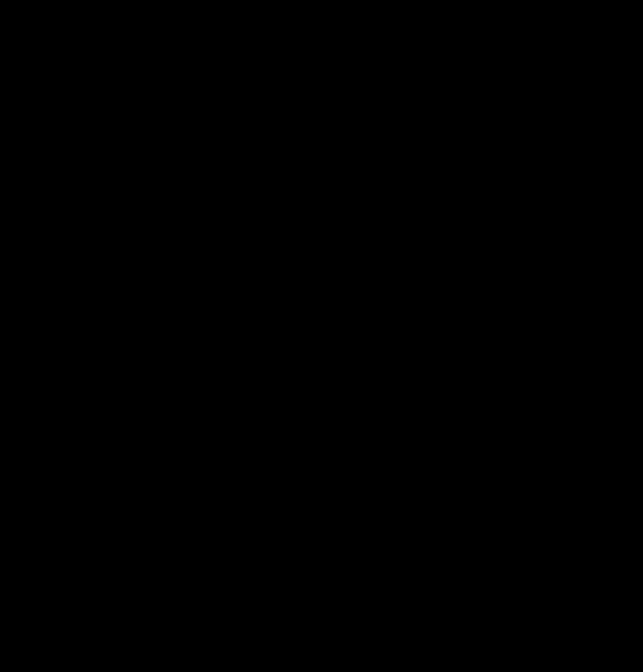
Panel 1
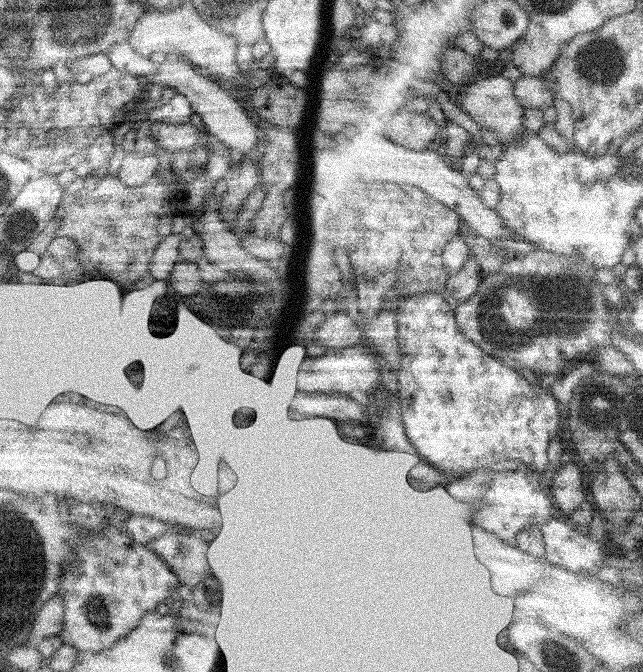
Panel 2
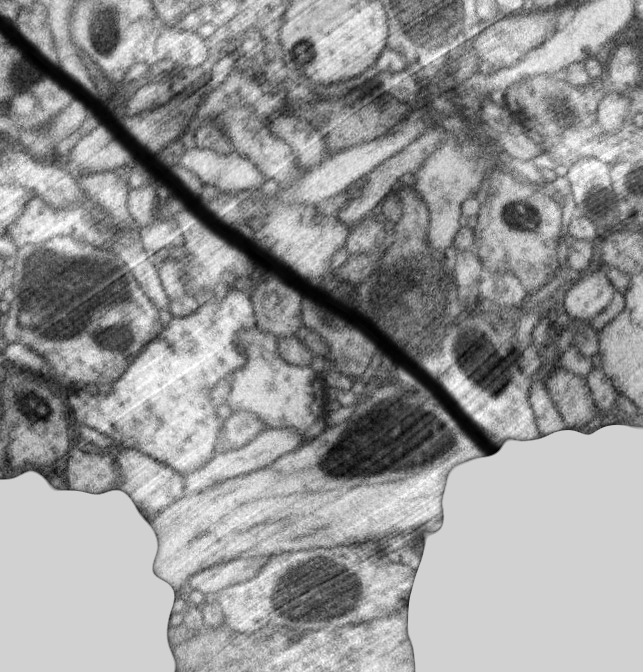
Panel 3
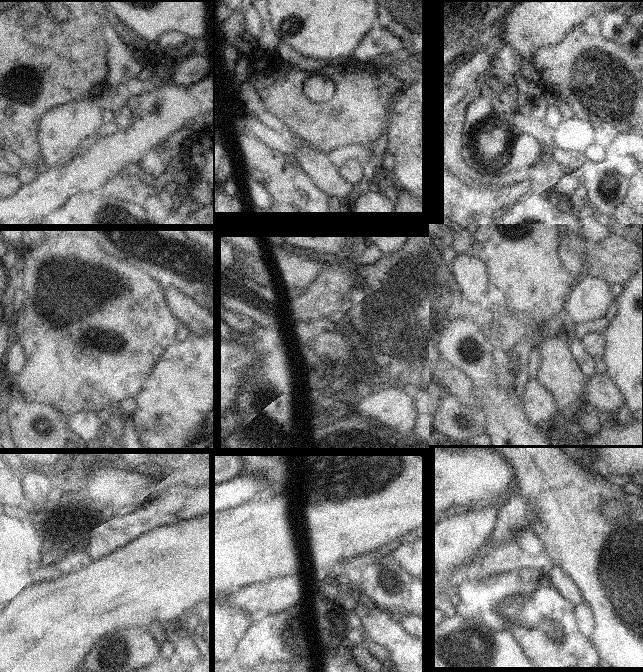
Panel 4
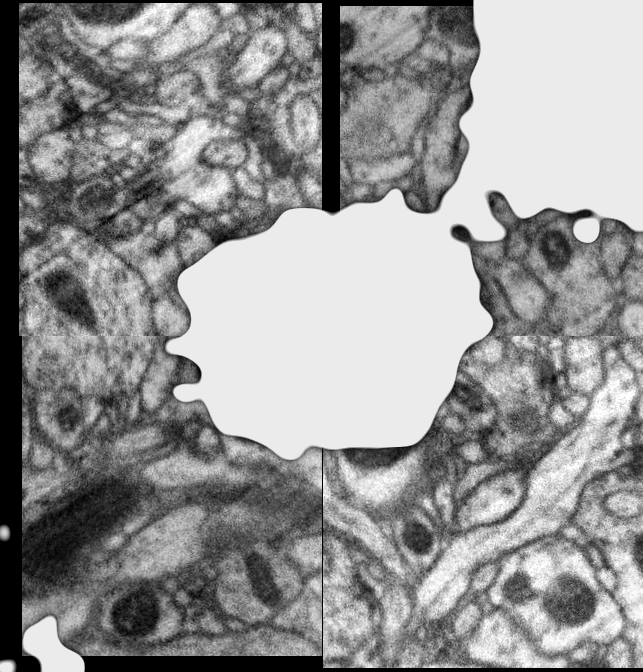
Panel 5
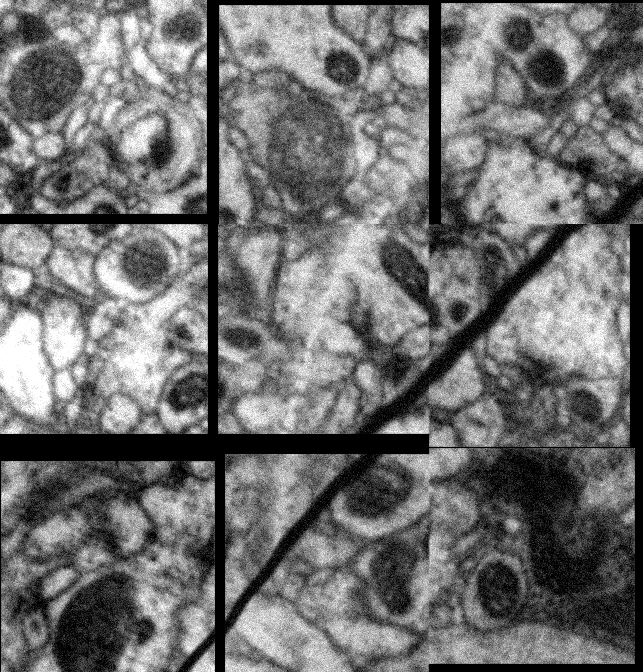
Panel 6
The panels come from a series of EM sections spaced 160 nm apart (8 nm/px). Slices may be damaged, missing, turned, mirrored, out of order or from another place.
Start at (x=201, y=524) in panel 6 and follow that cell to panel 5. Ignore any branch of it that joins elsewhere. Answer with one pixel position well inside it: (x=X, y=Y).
(x=545, y=582)

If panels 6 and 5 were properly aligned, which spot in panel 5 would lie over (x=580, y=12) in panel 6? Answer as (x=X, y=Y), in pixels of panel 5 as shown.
(x=96, y=29)

